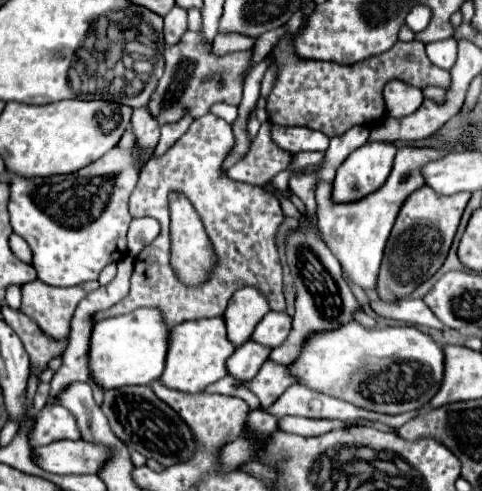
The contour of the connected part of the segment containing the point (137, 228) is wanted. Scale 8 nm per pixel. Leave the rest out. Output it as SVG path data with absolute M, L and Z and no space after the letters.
M135 218L129 226L129 250L127 254L131 258L137 258L137 254L151 244L159 236L159 222L155 218Z

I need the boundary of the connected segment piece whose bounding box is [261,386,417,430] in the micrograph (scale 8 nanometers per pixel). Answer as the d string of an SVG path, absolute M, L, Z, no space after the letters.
M291 386L287 388L281 398L271 404L269 408L261 408L263 412L267 414L273 414L277 418L277 422L285 416L301 416L301 418L323 418L323 420L355 420L355 418L363 418L363 420L369 420L369 422L379 422L379 424L385 424L393 430L401 428L403 424L407 424L411 418L415 418L417 412L405 412L405 414L375 414L371 410L363 410L363 408L357 408L357 406L351 406L349 402L343 402L341 398L331 398L329 394L319 394L315 390L307 390L305 386Z

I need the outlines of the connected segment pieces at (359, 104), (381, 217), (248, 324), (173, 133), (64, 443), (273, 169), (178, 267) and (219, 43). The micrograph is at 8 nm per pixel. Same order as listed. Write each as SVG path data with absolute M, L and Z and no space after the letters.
M291 36L281 40L273 50L273 64L279 66L279 78L267 100L267 114L271 122L283 126L307 126L325 132L329 138L345 134L355 124L375 126L385 116L383 86L391 78L405 80L417 88L439 86L447 88L451 76L447 70L429 62L425 46L417 40L397 42L391 50L365 58L351 66L339 66L335 62L315 62L297 58Z
M399 146L393 170L387 178L387 182L375 190L375 194L367 194L367 198L361 198L359 202L331 202L331 186L321 182L315 190L317 198L317 218L319 228L323 232L323 238L331 252L337 256L341 266L345 268L347 276L359 284L361 288L375 288L379 264L383 258L383 248L389 238L389 232L395 224L395 218L403 206L403 202L409 198L411 192L425 186L423 174L419 170L433 160L439 160L447 154L451 154L453 148L413 148L413 146Z
M239 288L225 310L225 322L227 322L227 336L235 346L241 346L247 342L255 330L255 326L261 322L261 318L269 312L267 298L255 290L255 288Z
M185 114L179 122L163 126L163 128L161 128L161 140L159 140L157 148L155 148L155 156L159 158L163 152L167 152L167 150L187 132L187 128L189 128L191 122L193 122L193 118L191 118L189 114Z
M59 440L47 446L41 446L35 450L37 460L35 464L51 474L97 474L99 466L103 466L103 462L107 462L107 454L111 454L111 450L107 450L107 446L99 446L97 442L83 442L83 440Z
M261 124L255 142L249 152L229 168L229 176L239 182L247 182L251 186L265 186L275 174L287 170L291 162L291 154L285 154L271 142L269 124Z
M171 194L169 196L170 210L170 235L171 235L171 266L179 274L179 278L187 286L197 286L207 280L207 274L211 272L211 266L215 262L215 254L211 250L211 242L207 240L207 234L203 230L203 224L189 204L189 200L183 194Z
M217 32L212 44L213 54L224 56L235 50L249 50L255 44L253 38L243 36L243 34L227 34L227 32Z

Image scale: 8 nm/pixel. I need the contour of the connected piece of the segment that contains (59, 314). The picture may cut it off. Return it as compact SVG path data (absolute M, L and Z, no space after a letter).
M39 280L27 282L21 286L23 302L19 310L29 318L35 318L35 322L53 338L67 338L77 304L97 288L99 282L83 282L71 288L47 286Z

